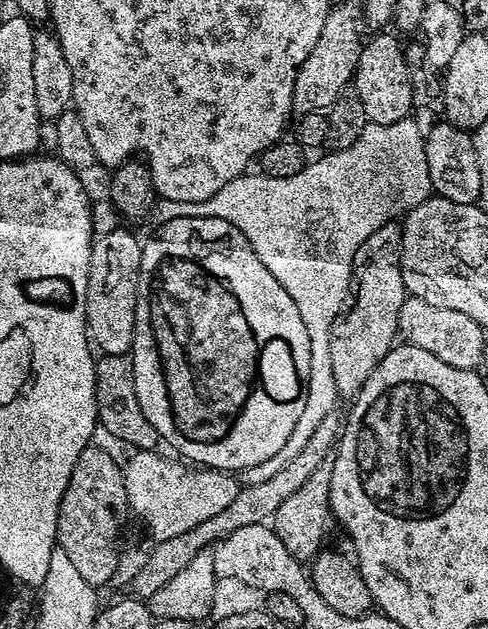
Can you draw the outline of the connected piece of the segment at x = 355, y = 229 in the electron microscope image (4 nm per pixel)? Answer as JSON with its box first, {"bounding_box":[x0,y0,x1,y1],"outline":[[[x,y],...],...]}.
{"bounding_box":[157,119,433,485],"outline":[[[414,119],[389,123],[388,125],[373,125],[368,123],[363,134],[352,143],[348,149],[337,149],[328,152],[328,157],[319,157],[315,162],[304,164],[303,170],[288,177],[265,177],[262,175],[244,175],[225,183],[217,195],[205,199],[201,203],[181,203],[180,201],[160,200],[157,205],[160,218],[172,221],[178,217],[216,217],[225,219],[225,223],[233,223],[245,239],[257,251],[257,259],[269,267],[273,279],[289,291],[289,299],[297,303],[297,311],[301,311],[301,320],[305,322],[305,331],[309,331],[309,379],[305,407],[301,411],[301,419],[297,419],[297,427],[293,427],[293,435],[285,439],[285,447],[277,451],[265,463],[257,463],[257,467],[242,470],[243,485],[265,483],[275,472],[281,471],[297,451],[309,441],[309,435],[317,431],[321,419],[334,412],[335,401],[340,400],[337,383],[333,383],[333,367],[329,360],[329,327],[333,327],[333,319],[341,311],[343,302],[347,300],[351,264],[353,255],[369,235],[386,221],[396,216],[395,208],[406,211],[417,207],[433,190],[429,179],[429,163],[425,159],[424,130]]]}

